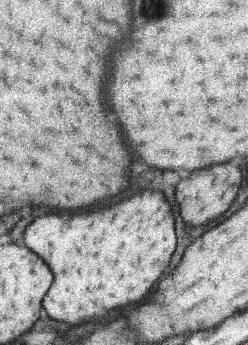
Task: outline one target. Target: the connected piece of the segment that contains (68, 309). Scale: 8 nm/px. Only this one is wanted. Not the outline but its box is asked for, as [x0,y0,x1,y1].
[26,191,176,327]

